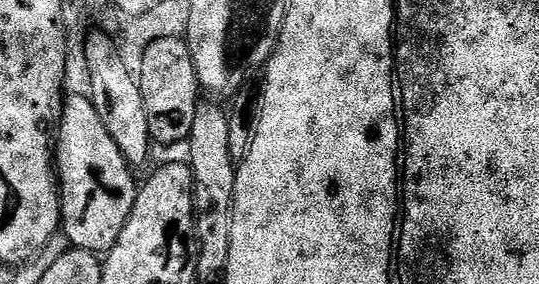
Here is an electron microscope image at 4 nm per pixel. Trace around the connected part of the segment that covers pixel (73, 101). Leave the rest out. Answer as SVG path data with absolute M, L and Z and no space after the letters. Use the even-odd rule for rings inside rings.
M84 94L73 95L64 100L59 130L55 135L55 174L61 192L61 226L69 238L68 246L79 251L107 253L119 241L119 233L123 233L123 225L127 225L127 217L131 217L131 209L135 205L138 184L133 183L130 164L126 163L119 145L107 133L107 125L99 121L99 113L95 113L92 99Z

